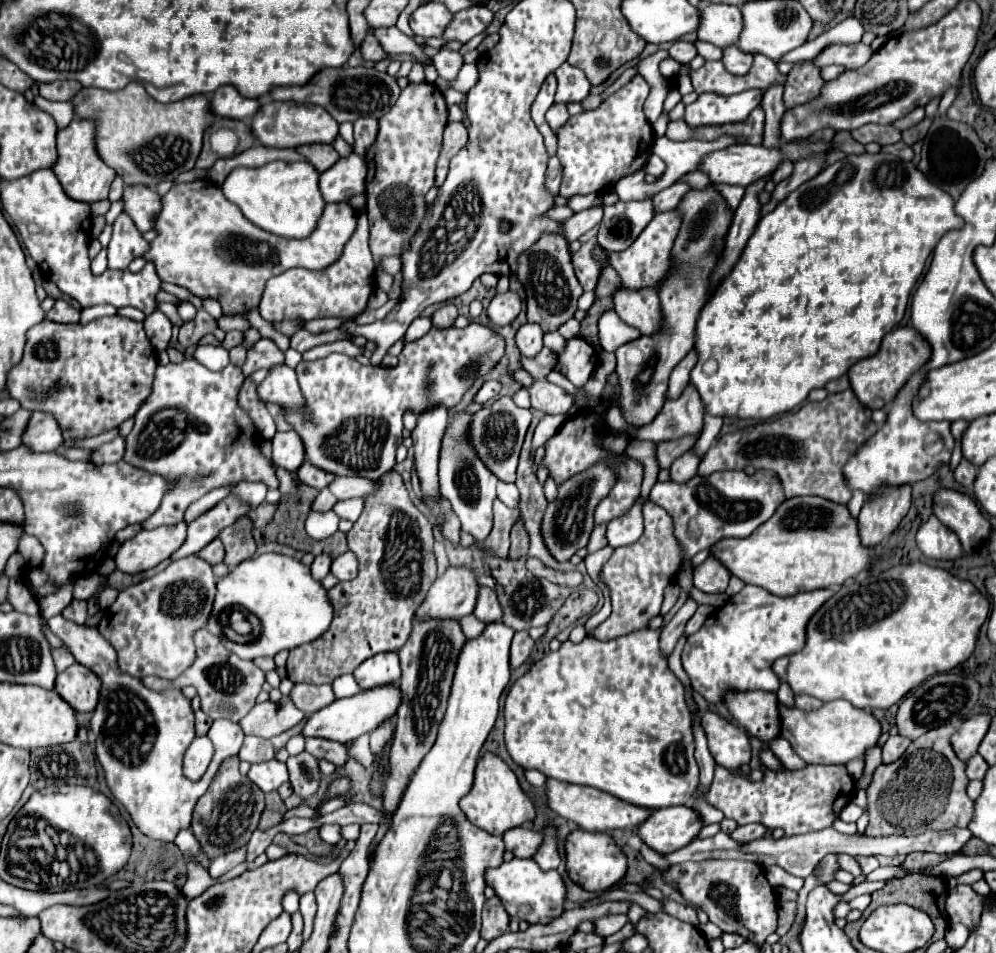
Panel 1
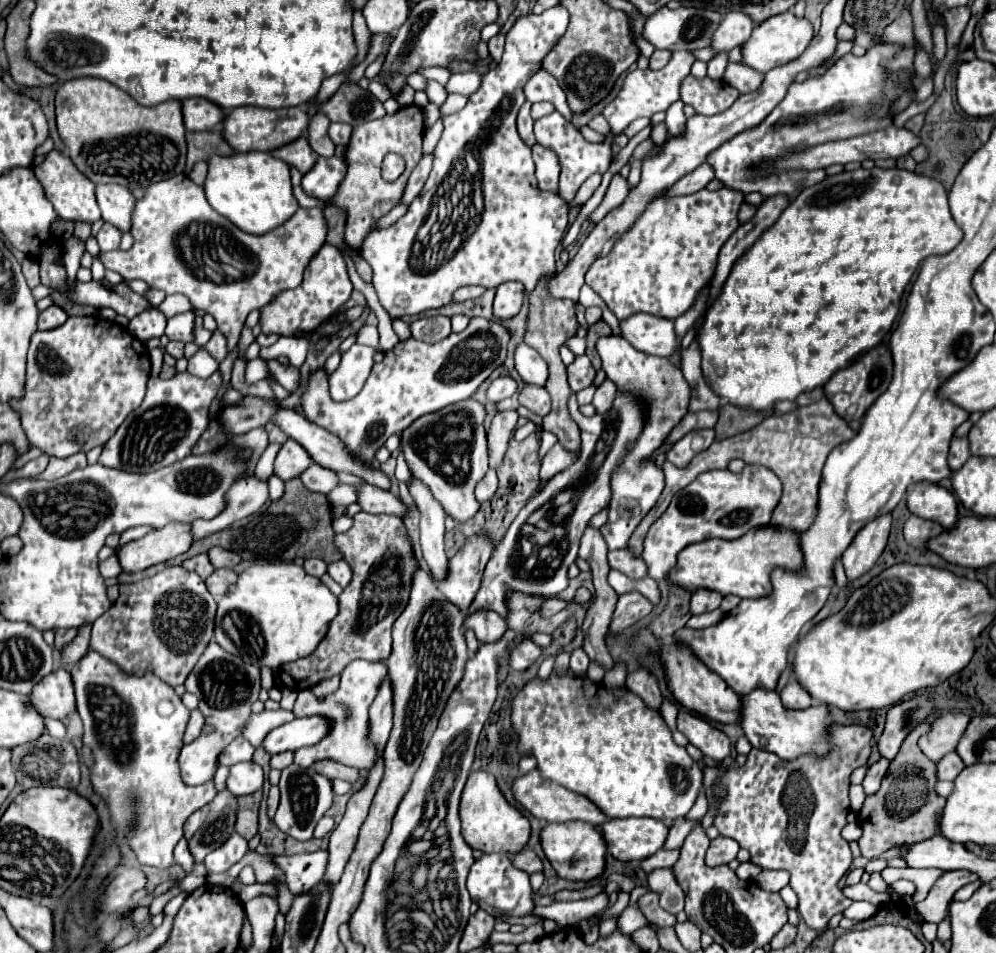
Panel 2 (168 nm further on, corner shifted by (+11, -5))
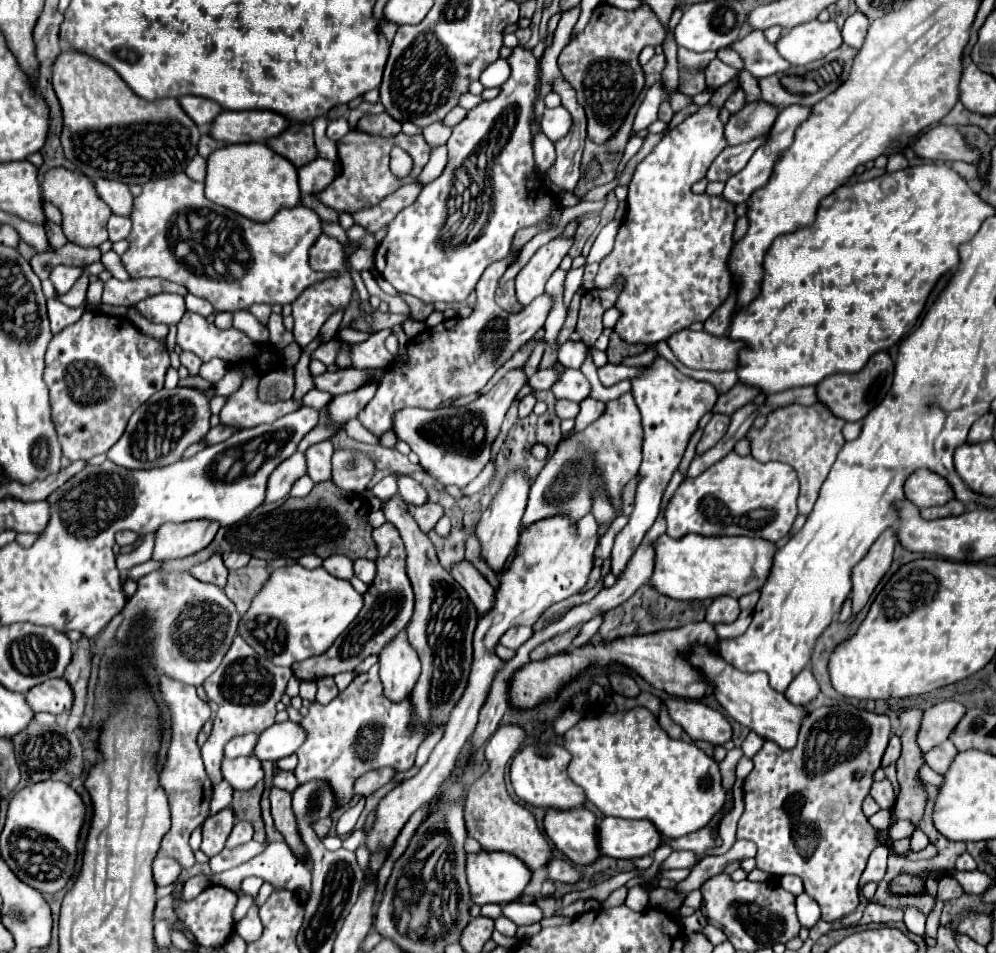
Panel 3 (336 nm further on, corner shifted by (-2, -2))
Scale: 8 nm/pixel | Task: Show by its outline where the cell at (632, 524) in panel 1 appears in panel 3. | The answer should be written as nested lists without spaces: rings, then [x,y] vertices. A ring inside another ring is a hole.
[[[656,358],[648,366],[644,376],[632,380],[632,396],[642,414],[642,428],[644,428],[642,456],[644,460],[638,472],[642,478],[636,488],[634,512],[626,528],[616,536],[616,542],[612,548],[612,574],[614,576],[620,576],[620,572],[624,572],[624,568],[628,566],[628,560],[632,558],[632,552],[636,552],[636,548],[640,546],[640,540],[644,540],[644,532],[652,528],[658,516],[662,492],[666,490],[674,470],[678,468],[692,434],[698,430],[700,418],[706,412],[710,412],[718,400],[718,392],[710,382],[698,382],[694,378],[684,376],[666,358]]]

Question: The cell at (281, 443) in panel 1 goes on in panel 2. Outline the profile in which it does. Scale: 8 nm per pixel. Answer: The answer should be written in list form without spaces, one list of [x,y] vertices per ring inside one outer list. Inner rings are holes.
[[[287,439],[275,457],[275,465],[273,465],[275,469],[273,471],[279,479],[287,481],[287,479],[299,477],[311,463],[313,463],[313,459],[309,457],[309,453],[303,451],[303,447],[297,441]]]

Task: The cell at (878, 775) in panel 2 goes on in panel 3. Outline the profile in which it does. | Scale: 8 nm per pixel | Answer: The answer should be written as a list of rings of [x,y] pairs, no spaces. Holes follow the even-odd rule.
[[[890,780],[874,782],[874,784],[872,784],[872,790],[870,790],[870,796],[878,802],[880,808],[892,808],[894,802],[896,802],[896,794],[894,794],[894,790],[892,790]]]

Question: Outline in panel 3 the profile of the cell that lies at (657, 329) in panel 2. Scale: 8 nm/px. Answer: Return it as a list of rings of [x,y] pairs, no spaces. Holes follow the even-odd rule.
[[[682,330],[676,332],[674,336],[668,338],[668,346],[672,348],[672,352],[676,354],[676,358],[694,370],[716,370],[716,372],[724,372],[724,370],[734,370],[738,364],[738,352],[746,346],[740,340],[730,340],[728,336],[712,336],[708,332],[690,332],[690,330]]]

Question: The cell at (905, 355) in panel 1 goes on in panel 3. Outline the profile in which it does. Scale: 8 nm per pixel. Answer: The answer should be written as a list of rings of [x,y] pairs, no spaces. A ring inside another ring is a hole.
[[[878,352],[856,374],[836,374],[824,378],[822,384],[816,386],[816,396],[818,402],[822,402],[836,418],[842,418],[846,422],[860,422],[888,394],[892,386],[892,376],[894,376],[892,358],[888,356],[888,352]]]

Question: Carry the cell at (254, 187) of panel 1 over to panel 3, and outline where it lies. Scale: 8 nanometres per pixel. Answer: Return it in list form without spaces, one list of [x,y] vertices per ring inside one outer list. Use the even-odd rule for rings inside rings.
[[[264,142],[228,144],[214,150],[206,158],[204,194],[214,204],[230,208],[244,218],[256,222],[268,222],[280,208],[292,208],[300,204],[298,172],[290,160],[276,156]]]

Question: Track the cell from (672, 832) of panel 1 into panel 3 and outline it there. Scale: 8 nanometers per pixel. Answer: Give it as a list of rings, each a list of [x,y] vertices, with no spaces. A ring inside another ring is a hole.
[[[602,818],[598,824],[598,846],[610,858],[638,858],[654,852],[660,844],[660,834],[648,820]]]

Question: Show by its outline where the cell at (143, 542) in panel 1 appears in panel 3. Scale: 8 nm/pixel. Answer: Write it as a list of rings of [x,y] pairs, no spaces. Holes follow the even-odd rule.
[[[188,520],[184,524],[164,524],[156,532],[152,560],[174,560],[204,550],[216,536],[216,520]]]

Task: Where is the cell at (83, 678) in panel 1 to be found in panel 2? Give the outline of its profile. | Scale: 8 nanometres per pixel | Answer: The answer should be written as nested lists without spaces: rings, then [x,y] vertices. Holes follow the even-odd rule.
[[[55,669],[47,679],[41,679],[31,693],[35,709],[43,717],[65,719],[75,711],[75,687],[67,669]]]

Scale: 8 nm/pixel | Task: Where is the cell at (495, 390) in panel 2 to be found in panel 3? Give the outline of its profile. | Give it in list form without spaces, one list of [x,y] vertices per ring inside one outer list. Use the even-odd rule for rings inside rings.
[[[546,368],[546,370],[540,370],[536,372],[532,378],[530,378],[530,386],[534,390],[550,390],[552,384],[556,382],[556,376],[558,376],[558,370],[556,368]]]

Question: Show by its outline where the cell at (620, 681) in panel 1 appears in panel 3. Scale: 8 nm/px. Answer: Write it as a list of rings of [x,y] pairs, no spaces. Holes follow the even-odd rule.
[[[636,706],[626,714],[608,714],[600,710],[600,714],[594,718],[582,718],[564,734],[564,748],[572,754],[568,776],[584,790],[586,798],[604,816],[650,820],[664,838],[680,838],[706,828],[726,802],[718,764],[692,744],[668,738],[656,718],[644,706]]]

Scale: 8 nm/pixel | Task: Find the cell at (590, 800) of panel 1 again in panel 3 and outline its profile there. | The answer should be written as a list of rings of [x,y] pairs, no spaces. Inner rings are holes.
[[[528,744],[528,746],[524,746],[512,758],[512,764],[510,764],[510,778],[512,778],[516,796],[538,808],[570,810],[570,808],[582,806],[586,802],[586,796],[584,796],[582,788],[572,784],[572,780],[566,774],[570,760],[572,760],[570,752],[566,748],[562,748],[560,744]]]

